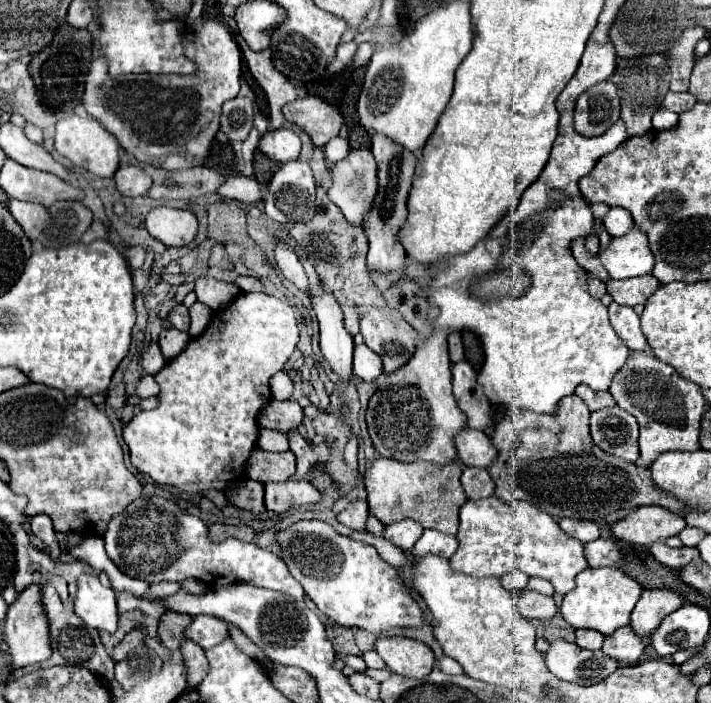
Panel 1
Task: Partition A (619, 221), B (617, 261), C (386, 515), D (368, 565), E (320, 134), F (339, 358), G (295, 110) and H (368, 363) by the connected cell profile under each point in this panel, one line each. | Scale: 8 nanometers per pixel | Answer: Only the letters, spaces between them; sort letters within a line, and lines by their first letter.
A
B
C
D
E G
F
H

